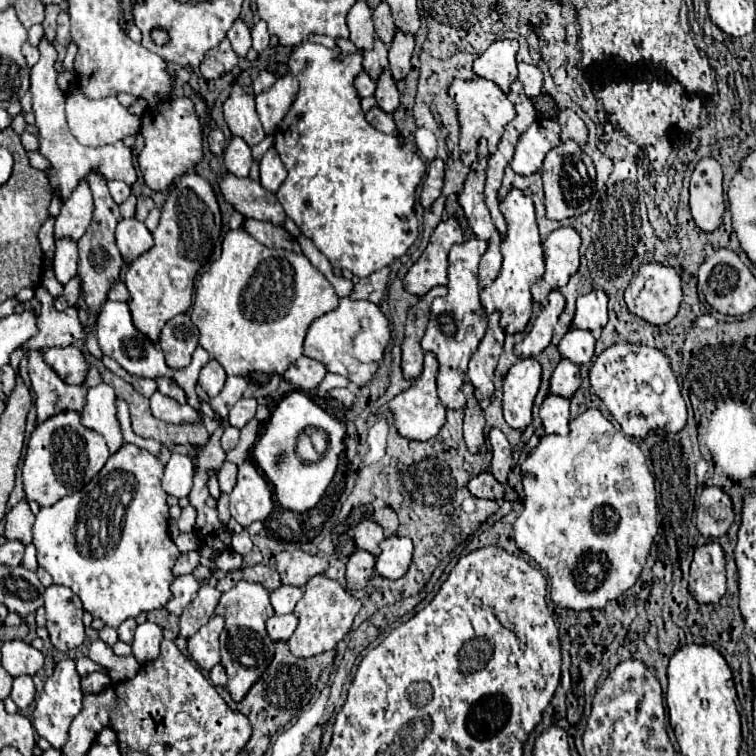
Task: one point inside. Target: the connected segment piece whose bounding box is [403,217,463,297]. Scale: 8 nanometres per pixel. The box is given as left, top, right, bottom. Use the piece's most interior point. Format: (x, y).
(430, 270)

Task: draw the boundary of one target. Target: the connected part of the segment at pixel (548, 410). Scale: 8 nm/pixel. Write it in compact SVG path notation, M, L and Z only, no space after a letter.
M547 395L541 409L539 417L543 421L543 431L557 433L557 435L567 435L569 431L569 399L557 397L557 395Z

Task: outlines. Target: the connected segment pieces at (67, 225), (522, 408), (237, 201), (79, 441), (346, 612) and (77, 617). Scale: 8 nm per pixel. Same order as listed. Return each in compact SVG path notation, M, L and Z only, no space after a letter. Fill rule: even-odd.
M83 181L61 205L61 213L55 219L55 239L67 237L77 241L91 223L91 207L91 189L87 181Z
M519 359L503 381L503 417L509 427L523 431L531 423L533 399L541 383L537 359Z
M225 173L219 179L219 189L225 201L231 203L233 209L239 211L245 219L261 219L283 225L287 217L281 203L275 199L275 193L267 191L259 181L253 181L251 177L241 179Z
M63 411L63 415L53 415L45 423L37 425L27 445L27 457L23 465L23 485L27 499L37 501L41 507L49 507L61 497L81 491L103 469L109 455L111 453L105 439L99 433L83 427L79 413Z
M315 575L303 587L303 597L297 603L293 615L299 619L295 633L289 637L287 645L295 657L313 657L333 649L351 629L353 617L361 609L361 601L355 599L347 589L343 589L337 581L327 579L325 575Z
M47 587L45 611L47 631L55 649L67 653L85 641L83 605L81 599L69 587Z

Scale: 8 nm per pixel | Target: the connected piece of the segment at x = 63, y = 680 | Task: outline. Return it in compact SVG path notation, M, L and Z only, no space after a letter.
M59 661L53 675L45 681L45 689L41 697L35 703L33 711L33 727L39 735L43 735L55 749L61 749L63 743L67 741L67 727L75 719L75 715L81 711L81 679L75 671L75 661Z

